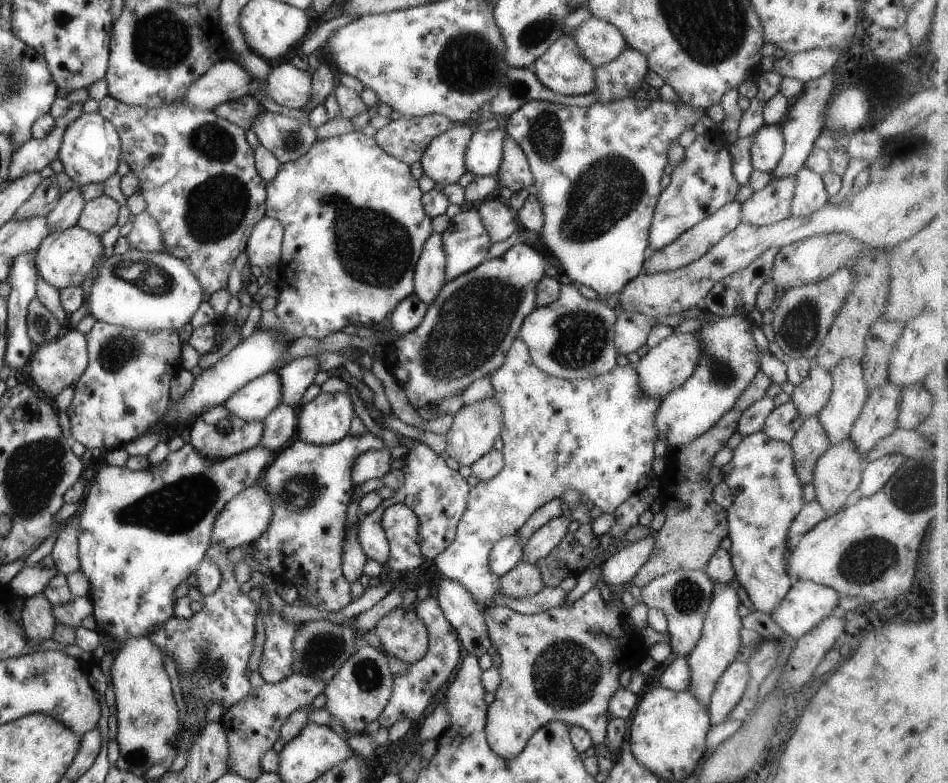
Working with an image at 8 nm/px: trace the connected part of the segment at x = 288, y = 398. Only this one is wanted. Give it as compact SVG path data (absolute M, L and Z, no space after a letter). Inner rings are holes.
M312 356L298 358L277 370L280 382L282 382L282 398L280 398L282 402L280 404L298 409L302 395L311 385L318 371L320 371L318 360Z

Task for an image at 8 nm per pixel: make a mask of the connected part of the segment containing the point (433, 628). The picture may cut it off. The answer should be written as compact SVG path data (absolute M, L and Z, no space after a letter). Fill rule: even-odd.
M429 596L425 600L418 600L415 604L415 610L418 618L424 622L424 626L428 630L428 650L404 674L394 674L392 696L377 718L380 728L389 728L404 717L408 718L413 726L420 724L420 720L426 714L426 708L430 706L432 696L448 682L450 674L456 670L456 666L462 660L460 658L462 656L462 650L460 650L462 643L459 636L456 634L454 626L448 622L448 618L435 598Z

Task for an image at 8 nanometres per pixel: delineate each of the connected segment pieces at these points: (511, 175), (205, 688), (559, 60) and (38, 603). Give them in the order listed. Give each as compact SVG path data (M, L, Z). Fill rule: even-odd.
M506 134L502 150L504 156L502 156L502 164L500 164L496 176L499 186L506 186L513 193L524 190L524 188L532 188L533 174L529 160L512 136Z
M210 546L206 557L220 567L222 584L210 596L202 598L202 608L188 619L172 617L150 632L149 639L174 660L180 676L188 676L188 698L198 698L204 704L220 702L224 711L248 698L252 690L248 660L254 648L258 606L240 590L234 575L234 562L228 560L228 548Z
M562 35L530 67L544 86L561 95L584 96L596 88L595 67L582 56L573 35Z
M44 592L28 597L23 604L20 612L25 640L32 646L52 639L54 632L54 616L52 616L52 604Z

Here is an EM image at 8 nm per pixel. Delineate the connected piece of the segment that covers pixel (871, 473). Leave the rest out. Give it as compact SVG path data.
M888 454L882 458L869 462L865 465L859 484L863 497L872 496L880 490L886 481L905 462L906 457L902 454Z

